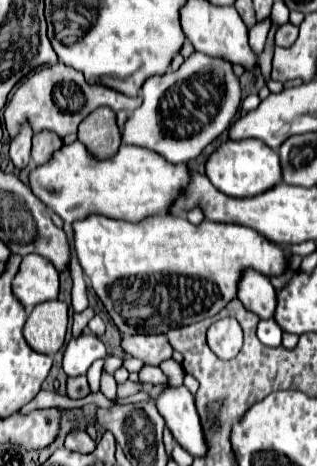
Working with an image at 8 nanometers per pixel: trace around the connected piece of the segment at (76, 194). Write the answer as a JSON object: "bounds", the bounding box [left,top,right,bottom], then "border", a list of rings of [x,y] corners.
{"bounds":[29,141,191,312],"border":[[[75,141],[55,151],[49,163],[33,167],[29,181],[31,191],[65,221],[63,229],[70,243],[69,271],[73,280],[71,305],[75,312],[81,312],[89,306],[89,301],[84,273],[74,249],[73,223],[91,213],[131,223],[139,223],[149,215],[167,215],[175,201],[187,191],[191,183],[191,167],[189,163],[167,163],[163,155],[155,155],[155,151],[133,145],[121,145],[113,157],[97,161],[87,153],[83,143]]]}

